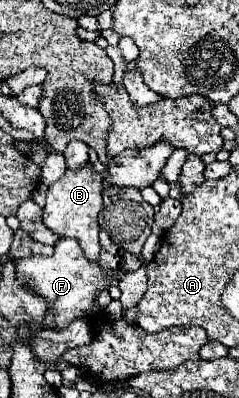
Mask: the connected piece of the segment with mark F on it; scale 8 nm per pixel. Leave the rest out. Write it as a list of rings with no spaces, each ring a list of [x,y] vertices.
[[[60,239],[54,245],[54,255],[30,255],[24,259],[16,259],[16,279],[24,287],[32,289],[40,299],[46,301],[48,313],[54,315],[56,329],[66,329],[76,317],[82,317],[86,309],[92,305],[96,293],[106,287],[106,277],[114,277],[114,271],[104,271],[100,265],[90,265],[84,257],[78,241]]]

